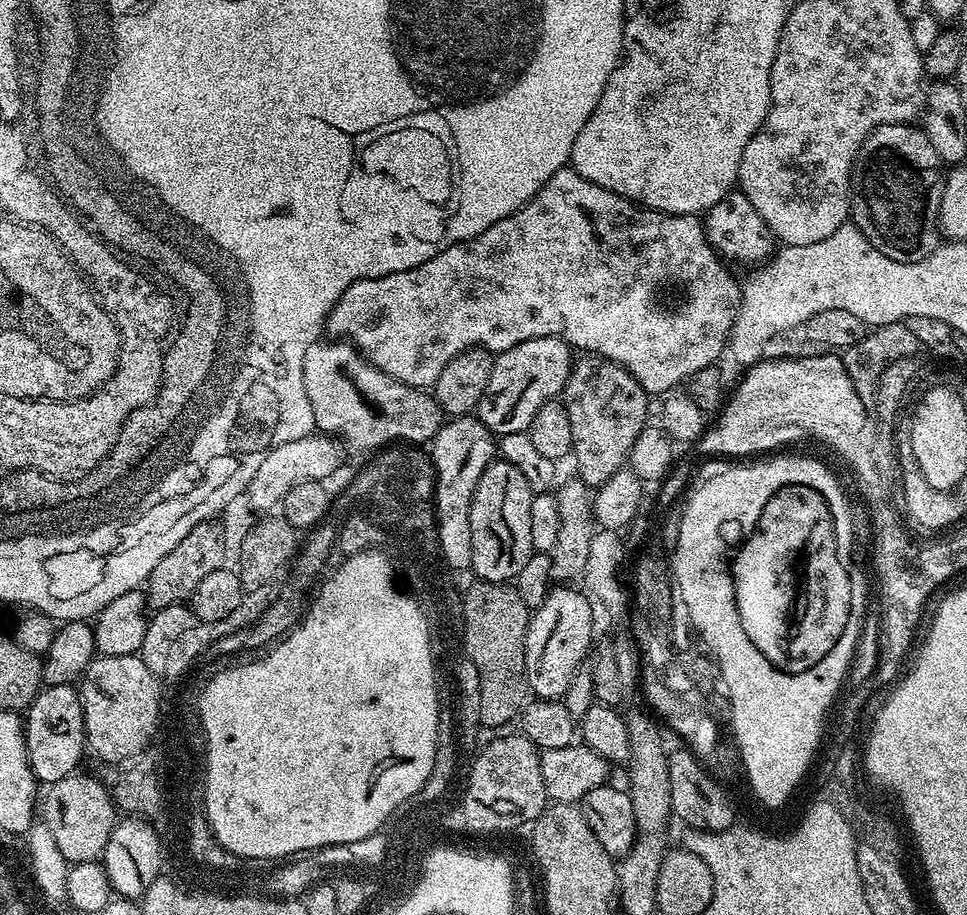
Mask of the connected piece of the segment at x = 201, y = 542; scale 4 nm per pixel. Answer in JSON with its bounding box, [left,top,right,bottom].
[146,522,225,609]

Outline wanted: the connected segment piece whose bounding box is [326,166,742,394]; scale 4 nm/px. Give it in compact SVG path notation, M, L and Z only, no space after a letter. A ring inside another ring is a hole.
M565 166L559 168L541 186L533 200L529 200L517 212L511 212L506 218L494 222L494 226L490 226L473 240L450 246L434 258L410 270L386 274L373 280L359 280L351 284L342 294L342 298L338 298L335 306L328 311L326 332L329 337L343 338L355 344L374 367L411 388L431 389L436 383L438 374L442 374L442 366L446 366L450 358L465 352L467 348L487 348L489 352L499 354L510 350L510 346L518 346L518 342L523 340L557 336L581 353L605 356L615 364L622 365L641 384L645 392L668 394L679 385L676 384L679 380L687 381L698 370L713 367L717 363L716 359L722 354L725 355L742 291L738 280L736 284L731 270L727 267L731 268L708 241L703 223L696 216L672 216L668 212L655 212L653 208L635 204L625 196L614 194L582 178L582 174L578 174L570 166Z

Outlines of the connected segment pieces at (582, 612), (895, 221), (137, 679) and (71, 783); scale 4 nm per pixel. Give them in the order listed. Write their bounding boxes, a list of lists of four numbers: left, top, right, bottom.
[[525,586,594,701],[850,123,944,262],[78,655,161,764],[42,775,118,865]]

